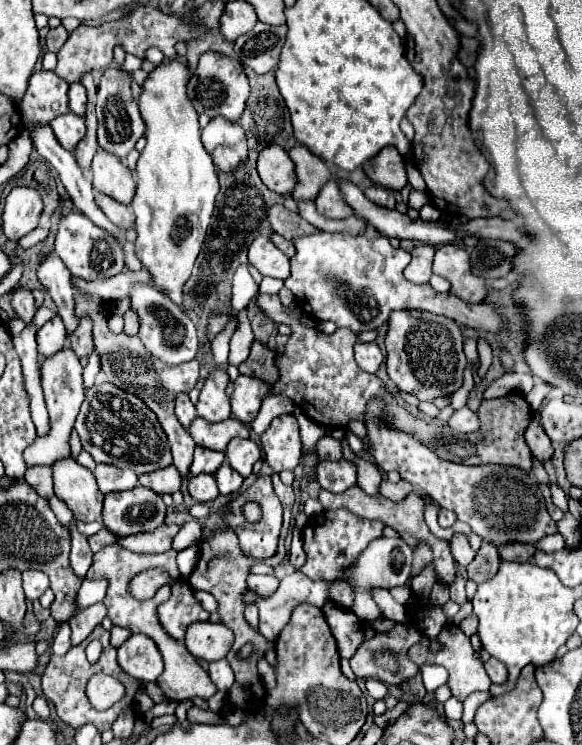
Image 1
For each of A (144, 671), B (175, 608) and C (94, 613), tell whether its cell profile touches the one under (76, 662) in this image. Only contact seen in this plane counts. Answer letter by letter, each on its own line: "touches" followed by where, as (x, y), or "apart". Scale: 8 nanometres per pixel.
A: touches (126, 672)
B: apart
C: touches (87, 637)

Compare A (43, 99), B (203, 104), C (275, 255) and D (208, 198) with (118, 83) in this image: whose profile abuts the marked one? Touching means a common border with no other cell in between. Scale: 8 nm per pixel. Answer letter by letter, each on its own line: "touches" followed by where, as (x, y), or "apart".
A: apart
B: apart
C: apart
D: touches (142, 118)

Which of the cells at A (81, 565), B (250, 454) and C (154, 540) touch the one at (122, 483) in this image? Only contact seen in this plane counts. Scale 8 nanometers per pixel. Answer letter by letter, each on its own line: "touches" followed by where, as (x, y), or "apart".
A: apart
B: apart
C: apart

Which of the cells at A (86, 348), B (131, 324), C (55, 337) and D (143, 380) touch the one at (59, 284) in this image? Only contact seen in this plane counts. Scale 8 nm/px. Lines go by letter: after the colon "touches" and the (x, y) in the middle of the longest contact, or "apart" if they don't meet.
A: touches (75, 329)
B: apart
C: touches (63, 324)
D: touches (74, 307)

